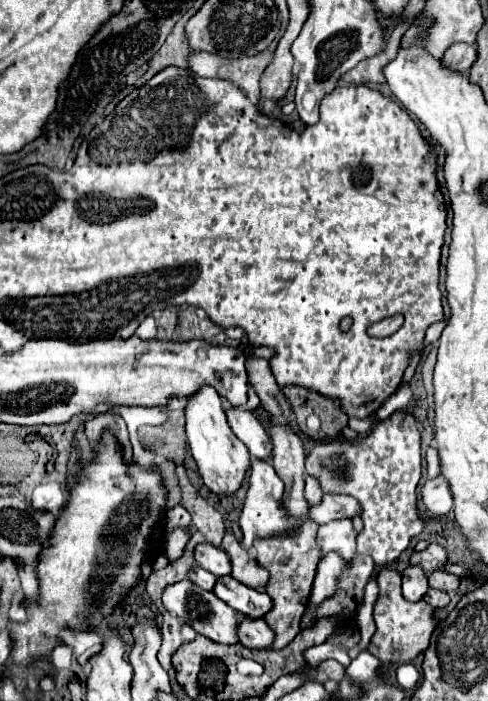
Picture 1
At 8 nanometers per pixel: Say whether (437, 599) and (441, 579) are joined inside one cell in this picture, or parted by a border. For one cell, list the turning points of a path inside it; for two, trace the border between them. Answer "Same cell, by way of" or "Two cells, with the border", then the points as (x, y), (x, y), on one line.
Two cells, with the border (429, 588), (442, 590), (442, 592), (447, 592), (449, 595), (453, 597)

